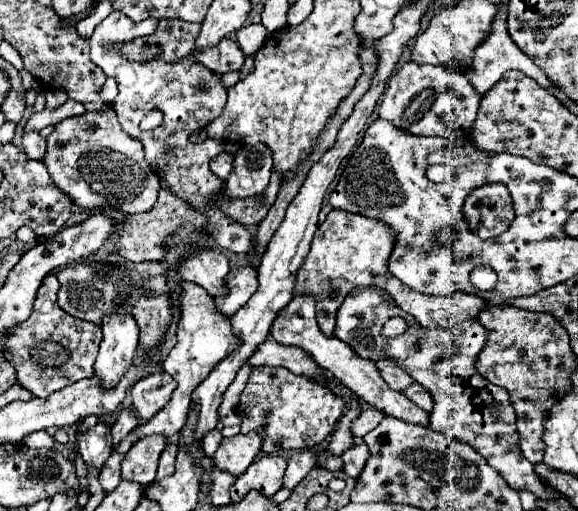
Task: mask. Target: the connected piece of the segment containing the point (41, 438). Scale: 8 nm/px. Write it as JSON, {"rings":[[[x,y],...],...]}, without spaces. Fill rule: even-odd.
{"rings":[[[45,430],[43,432],[33,432],[31,436],[27,436],[23,440],[27,446],[47,446],[47,448],[53,448],[55,446],[55,440],[51,434],[47,434]]]}

